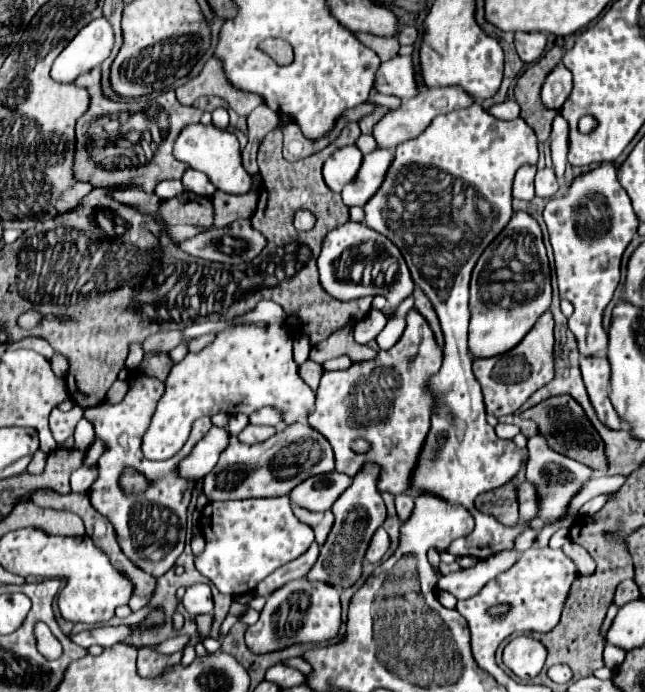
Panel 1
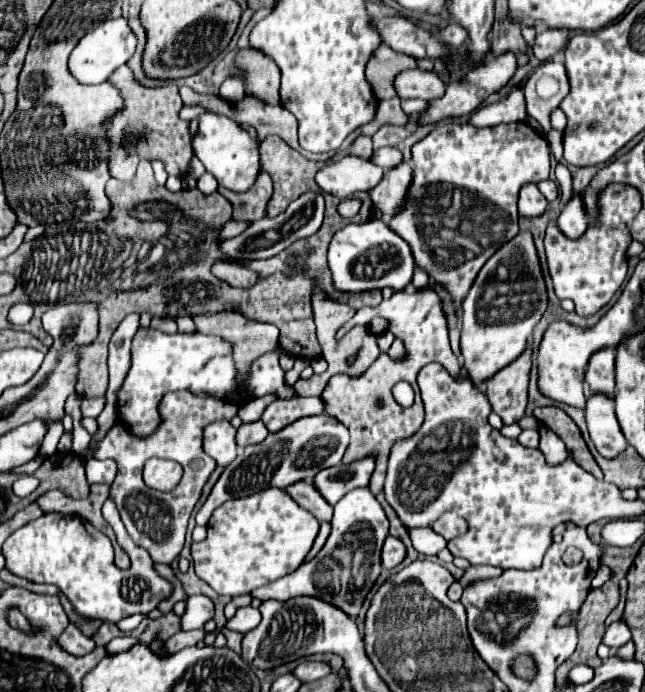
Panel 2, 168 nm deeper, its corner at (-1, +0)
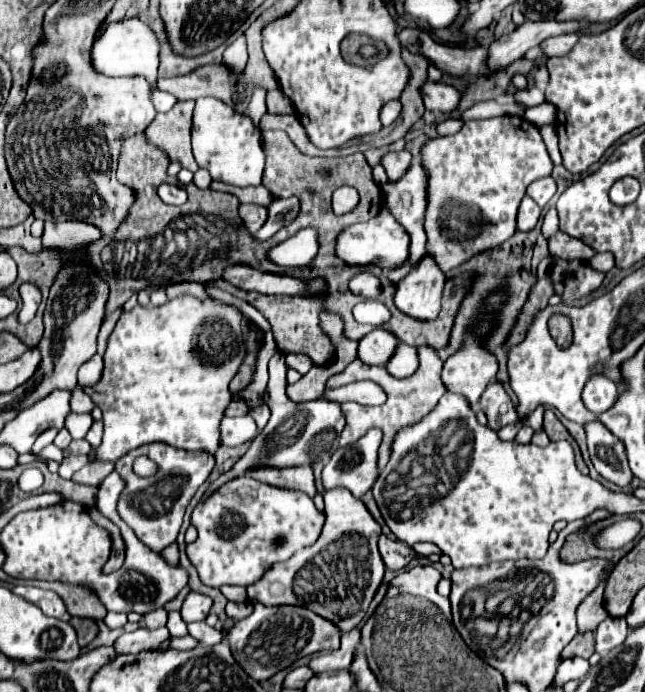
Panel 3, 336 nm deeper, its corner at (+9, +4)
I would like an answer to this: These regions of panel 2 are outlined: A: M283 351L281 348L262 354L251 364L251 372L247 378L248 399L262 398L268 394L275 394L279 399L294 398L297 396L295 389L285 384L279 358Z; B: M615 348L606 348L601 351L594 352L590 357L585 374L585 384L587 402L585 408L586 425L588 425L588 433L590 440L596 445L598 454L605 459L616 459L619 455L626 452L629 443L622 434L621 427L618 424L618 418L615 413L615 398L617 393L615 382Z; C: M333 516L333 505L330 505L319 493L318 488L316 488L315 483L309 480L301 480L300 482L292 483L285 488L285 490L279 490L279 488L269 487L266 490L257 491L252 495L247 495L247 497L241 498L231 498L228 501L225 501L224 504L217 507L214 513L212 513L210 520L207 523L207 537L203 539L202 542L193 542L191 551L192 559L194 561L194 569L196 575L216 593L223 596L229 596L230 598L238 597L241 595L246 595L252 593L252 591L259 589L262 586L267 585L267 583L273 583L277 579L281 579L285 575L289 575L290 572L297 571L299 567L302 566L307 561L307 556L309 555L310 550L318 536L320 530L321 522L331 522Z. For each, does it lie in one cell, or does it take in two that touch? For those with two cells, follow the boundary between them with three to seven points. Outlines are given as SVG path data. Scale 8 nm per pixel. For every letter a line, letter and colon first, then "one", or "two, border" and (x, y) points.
A: one
B: two, border (588, 395), (605, 394), (614, 400)
C: two, border (285, 489), (299, 506), (307, 509), (320, 522)

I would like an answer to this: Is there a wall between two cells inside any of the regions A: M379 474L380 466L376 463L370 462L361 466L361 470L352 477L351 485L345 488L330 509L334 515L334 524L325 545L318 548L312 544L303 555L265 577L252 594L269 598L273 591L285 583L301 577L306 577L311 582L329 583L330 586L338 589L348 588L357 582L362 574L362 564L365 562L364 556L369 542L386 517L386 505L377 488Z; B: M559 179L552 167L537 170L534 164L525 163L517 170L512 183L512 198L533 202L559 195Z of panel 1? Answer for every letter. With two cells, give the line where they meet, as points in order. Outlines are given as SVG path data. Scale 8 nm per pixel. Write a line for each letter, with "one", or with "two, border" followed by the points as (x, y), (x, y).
A: two, border (320, 548), (317, 558), (307, 571), (306, 576)
B: two, border (537, 170), (533, 177), (533, 190), (536, 198)

